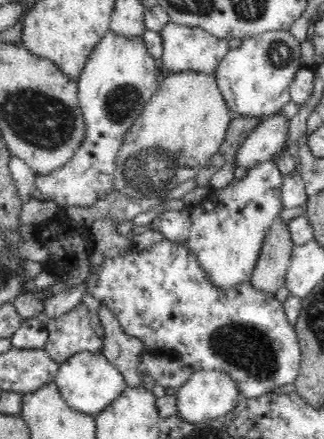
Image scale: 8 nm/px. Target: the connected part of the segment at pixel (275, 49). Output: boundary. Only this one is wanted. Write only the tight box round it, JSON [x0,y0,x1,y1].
[215,30,300,116]

